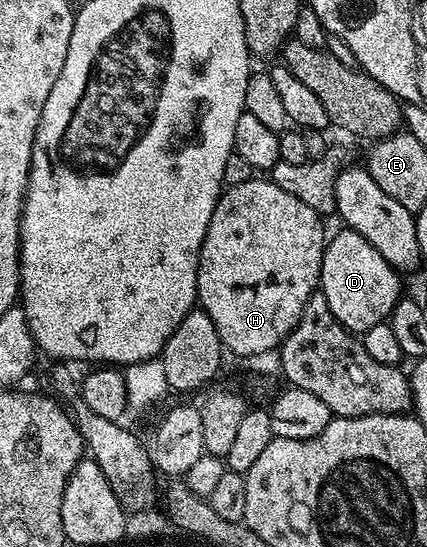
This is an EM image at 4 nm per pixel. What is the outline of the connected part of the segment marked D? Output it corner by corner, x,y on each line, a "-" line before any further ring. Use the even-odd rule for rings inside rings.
341,227
339,231
333,236
331,233
330,239
324,245
318,291
326,298
326,302
330,306
330,314
334,314
334,318
338,318
338,322
347,332
362,334
366,330
370,330
370,326
385,323
391,316
394,306
402,295
402,289
400,289
402,276
390,266
390,262
386,262
386,258
382,258
382,254
378,254
378,250
374,250
374,246
370,246
370,242
366,242
366,238
362,238
362,234
345,227

